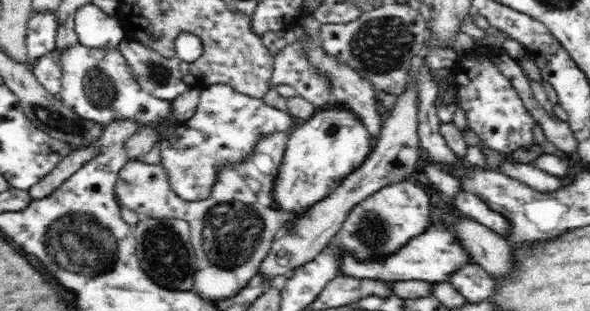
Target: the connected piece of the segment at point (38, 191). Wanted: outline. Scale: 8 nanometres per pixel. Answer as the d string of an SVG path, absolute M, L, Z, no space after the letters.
M93 145L79 149L73 147L69 155L58 161L56 166L46 176L43 176L41 181L28 189L30 196L33 199L41 199L51 195L66 179L69 179L70 175L73 175L80 167L85 165L85 162L93 159L97 154L98 149Z

